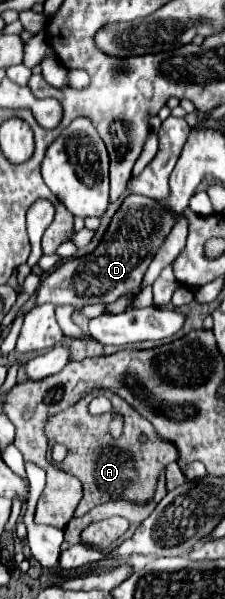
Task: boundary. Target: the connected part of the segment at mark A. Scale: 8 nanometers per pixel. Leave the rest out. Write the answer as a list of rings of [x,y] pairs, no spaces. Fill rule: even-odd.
[[[98,389],[98,391],[82,397],[74,407],[54,415],[50,419],[50,423],[46,425],[46,435],[48,435],[50,445],[62,443],[68,447],[68,455],[62,463],[58,463],[58,467],[62,467],[68,473],[74,473],[82,481],[84,499],[76,507],[76,515],[84,515],[84,513],[88,513],[88,509],[114,501],[114,499],[132,499],[138,503],[146,503],[154,493],[160,471],[168,463],[178,461],[176,447],[170,441],[160,439],[156,429],[144,417],[140,417],[124,399],[120,399],[118,395],[114,395],[112,391],[106,391],[106,389],[104,391]],[[98,395],[108,397],[112,401],[114,409],[118,413],[122,413],[124,433],[120,439],[112,439],[108,433],[108,421],[112,417],[112,413],[104,413],[98,417],[88,413],[90,401]],[[140,433],[144,433],[148,437],[144,443],[138,441]]]

